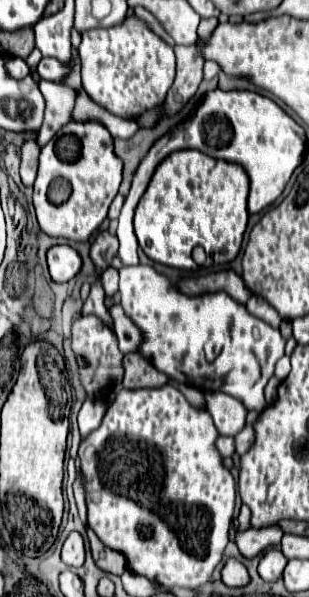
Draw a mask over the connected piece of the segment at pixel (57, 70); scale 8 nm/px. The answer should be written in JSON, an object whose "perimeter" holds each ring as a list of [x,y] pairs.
{"perimeter":[[[73,49],[73,57],[71,57],[69,63],[61,63],[61,61],[55,59],[55,57],[43,57],[43,59],[39,61],[39,65],[37,65],[37,73],[39,73],[39,77],[45,79],[45,81],[51,81],[51,83],[61,85],[61,83],[69,77],[71,67],[75,65],[75,59],[77,59],[77,49]]]}

